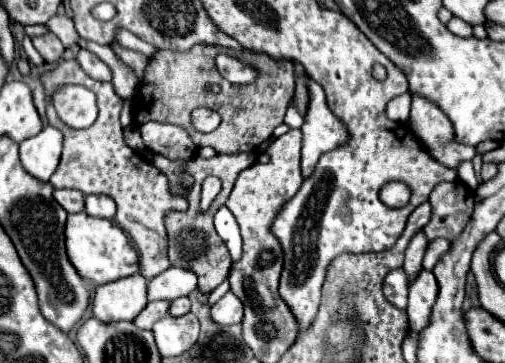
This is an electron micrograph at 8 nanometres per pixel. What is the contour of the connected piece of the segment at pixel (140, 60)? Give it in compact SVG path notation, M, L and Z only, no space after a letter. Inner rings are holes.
M114 44L112 48L114 48L116 56L118 56L122 62L126 62L126 64L136 72L138 78L142 78L142 72L144 72L144 68L146 68L146 64L148 64L148 62L146 62L148 56L138 54L138 52L132 52L132 50L126 50L126 48L120 48L118 44Z

